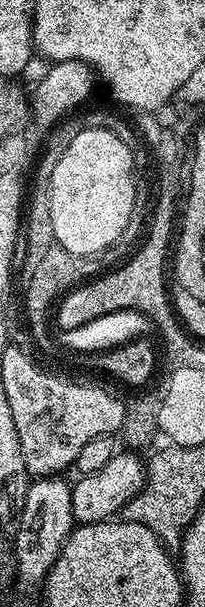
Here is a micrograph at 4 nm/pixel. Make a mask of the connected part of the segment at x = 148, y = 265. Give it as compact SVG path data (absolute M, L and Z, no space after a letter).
M169 195L161 199L156 228L147 244L140 244L136 248L138 251L122 267L117 267L114 271L109 271L106 275L91 280L90 283L78 282L72 289L64 292L55 307L57 323L61 326L60 330L65 333L80 332L81 326L87 321L116 311L140 311L156 326L174 328L177 319L171 306L170 292L165 292L167 256L171 251L165 246L167 231L169 231Z

